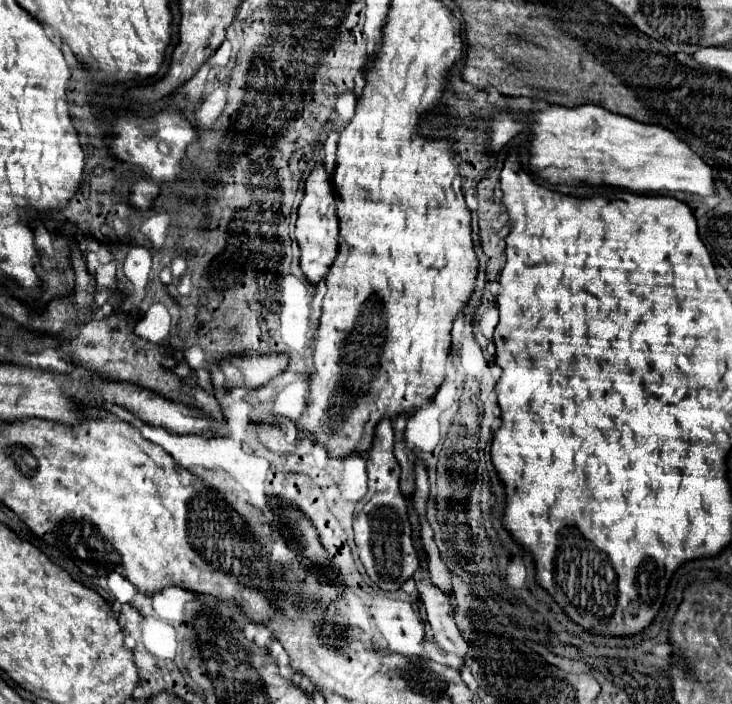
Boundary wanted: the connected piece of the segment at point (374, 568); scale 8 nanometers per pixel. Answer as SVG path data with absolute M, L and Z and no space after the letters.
M382 419L376 427L376 439L372 441L372 451L368 451L368 493L356 505L354 535L362 565L370 579L386 591L396 591L404 581L408 581L418 569L418 555L412 543L412 529L406 515L406 499L400 491L400 465L392 453L394 429L390 419Z

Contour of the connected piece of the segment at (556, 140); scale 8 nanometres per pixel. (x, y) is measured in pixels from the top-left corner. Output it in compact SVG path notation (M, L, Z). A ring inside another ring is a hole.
M552 105L546 111L534 113L532 123L532 143L530 143L530 171L548 179L552 185L565 183L576 185L580 181L592 185L614 185L628 189L632 193L658 193L658 191L688 191L696 195L716 195L716 183L712 177L712 167L706 165L684 141L680 141L670 129L660 125L646 125L634 121L626 115L612 113L598 105L580 107L560 107Z

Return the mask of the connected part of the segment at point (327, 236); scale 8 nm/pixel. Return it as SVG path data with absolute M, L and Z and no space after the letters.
M318 161L306 179L304 197L298 207L298 221L296 221L296 239L300 243L300 269L304 275L318 283L334 263L338 255L338 211L336 211L336 193L332 187L332 177L326 173L324 163Z

